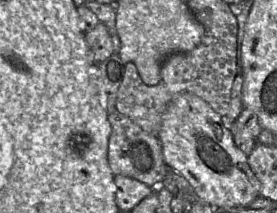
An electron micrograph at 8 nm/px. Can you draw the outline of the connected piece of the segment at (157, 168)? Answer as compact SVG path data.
M118 111L108 113L111 134L108 143L108 163L112 173L132 177L153 191L161 185L167 173L158 137L143 131L138 125Z

